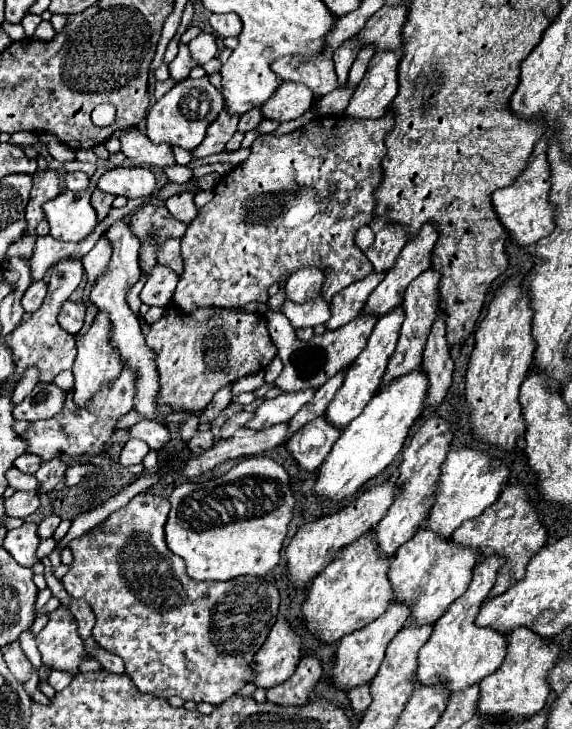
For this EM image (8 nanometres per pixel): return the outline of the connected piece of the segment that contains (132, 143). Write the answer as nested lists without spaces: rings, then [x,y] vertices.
[[[140,131],[122,133],[120,135],[120,143],[122,143],[122,153],[130,161],[140,161],[140,163],[154,165],[154,167],[160,167],[160,169],[176,165],[176,159],[174,159],[174,153],[172,153],[172,145],[168,145],[168,143],[154,145]]]

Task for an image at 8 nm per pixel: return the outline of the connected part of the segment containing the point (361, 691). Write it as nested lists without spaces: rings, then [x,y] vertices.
[[[364,683],[364,685],[358,685],[358,687],[352,687],[348,691],[348,697],[352,701],[352,709],[356,713],[364,713],[372,701],[372,695],[370,695],[370,683]]]

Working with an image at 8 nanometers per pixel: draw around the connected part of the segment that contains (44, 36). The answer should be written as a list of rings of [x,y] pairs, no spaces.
[[[42,21],[34,34],[34,38],[42,41],[50,41],[56,35],[55,30],[53,29],[50,21]]]

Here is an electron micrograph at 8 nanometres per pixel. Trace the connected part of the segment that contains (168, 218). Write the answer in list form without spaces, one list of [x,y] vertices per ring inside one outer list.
[[[142,205],[130,219],[130,231],[140,241],[140,269],[150,273],[158,263],[156,253],[166,239],[180,239],[186,231],[186,223],[180,223],[166,211],[166,207]]]

